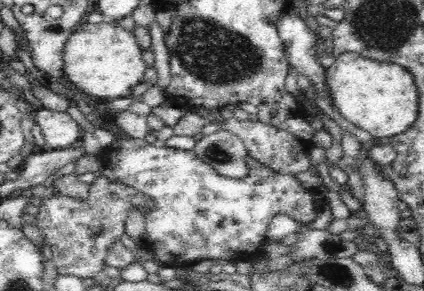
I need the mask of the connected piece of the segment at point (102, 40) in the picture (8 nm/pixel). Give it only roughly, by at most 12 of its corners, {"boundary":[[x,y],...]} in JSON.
{"boundary":[[85,20],[63,75],[107,103],[132,96],[145,63],[135,35]]}

